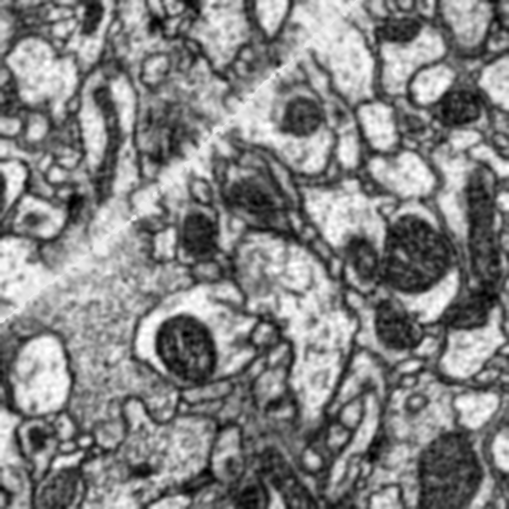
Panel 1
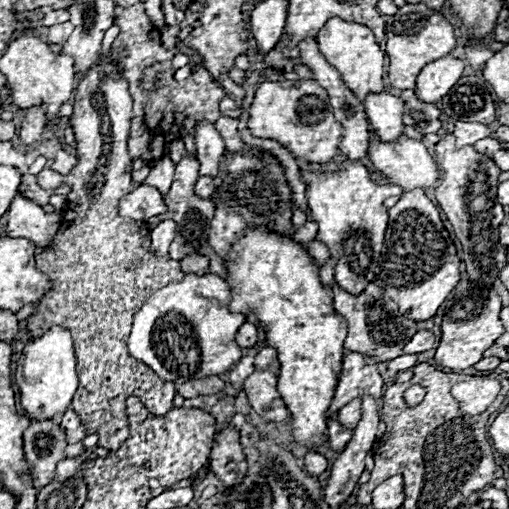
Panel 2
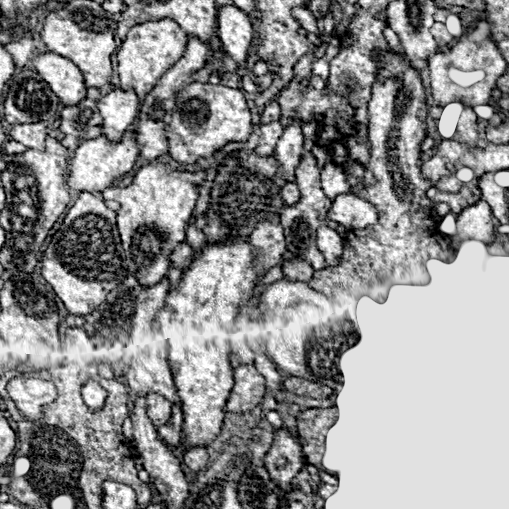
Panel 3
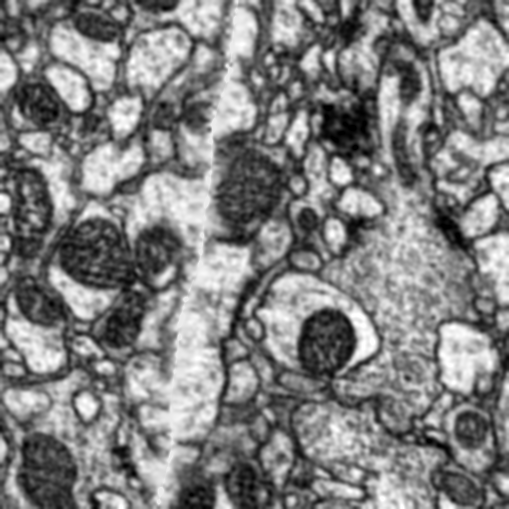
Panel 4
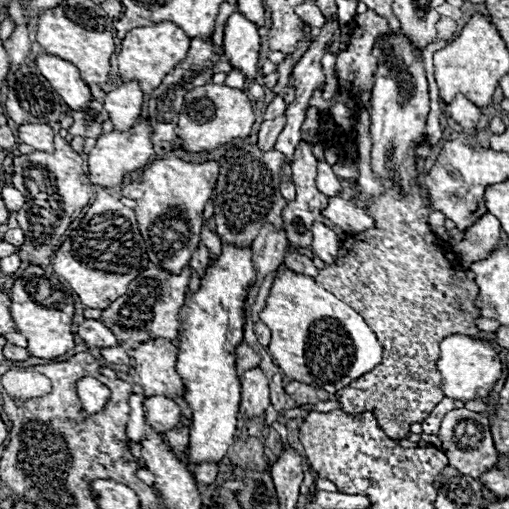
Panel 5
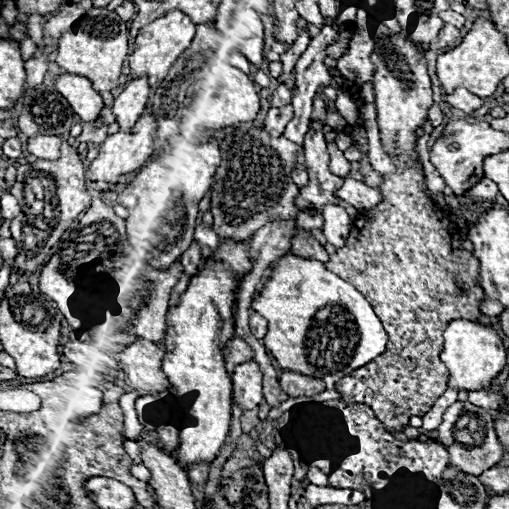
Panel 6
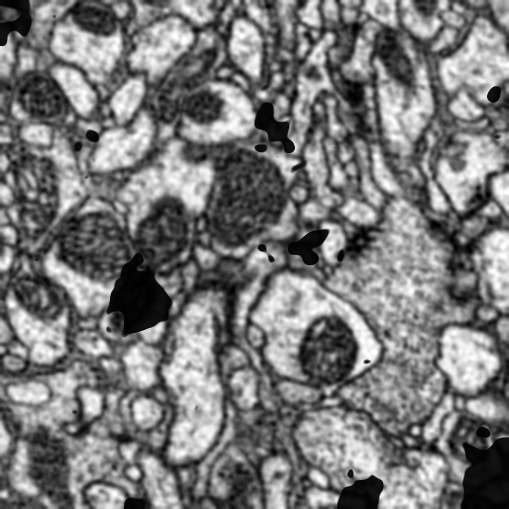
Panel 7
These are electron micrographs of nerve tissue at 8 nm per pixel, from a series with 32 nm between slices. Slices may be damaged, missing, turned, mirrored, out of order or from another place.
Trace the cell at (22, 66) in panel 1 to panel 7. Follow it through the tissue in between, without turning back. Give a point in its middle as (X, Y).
(482, 64)

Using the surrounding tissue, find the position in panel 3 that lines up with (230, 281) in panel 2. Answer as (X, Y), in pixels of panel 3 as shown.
(262, 286)

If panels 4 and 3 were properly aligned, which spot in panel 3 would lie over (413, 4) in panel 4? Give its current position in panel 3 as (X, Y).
(405, 13)

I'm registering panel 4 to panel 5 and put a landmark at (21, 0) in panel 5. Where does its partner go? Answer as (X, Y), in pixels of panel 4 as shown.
(32, 13)

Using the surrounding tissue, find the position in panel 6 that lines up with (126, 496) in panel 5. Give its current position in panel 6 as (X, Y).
(122, 493)

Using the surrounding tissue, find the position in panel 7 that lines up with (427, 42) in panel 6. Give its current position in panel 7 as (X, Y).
(428, 43)

